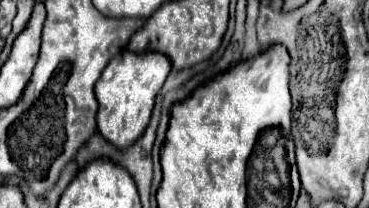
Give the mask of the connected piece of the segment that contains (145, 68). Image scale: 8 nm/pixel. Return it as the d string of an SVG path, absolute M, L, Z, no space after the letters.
M121 51L109 61L95 83L95 95L99 101L97 127L109 143L115 147L129 147L135 143L135 139L139 139L139 135L143 135L155 105L155 95L159 93L169 71L171 61L159 51L145 51L141 55L133 51Z

